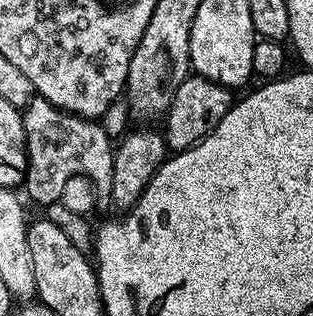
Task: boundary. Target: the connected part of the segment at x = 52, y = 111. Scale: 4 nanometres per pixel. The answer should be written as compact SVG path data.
M33 98L22 109L25 130L25 152L28 165L25 170L23 191L28 191L27 199L36 204L53 204L59 201L62 190L74 174L90 178L96 187L96 208L108 208L110 198L110 174L114 174L114 140L108 137L103 123L86 116L75 116L50 102Z

